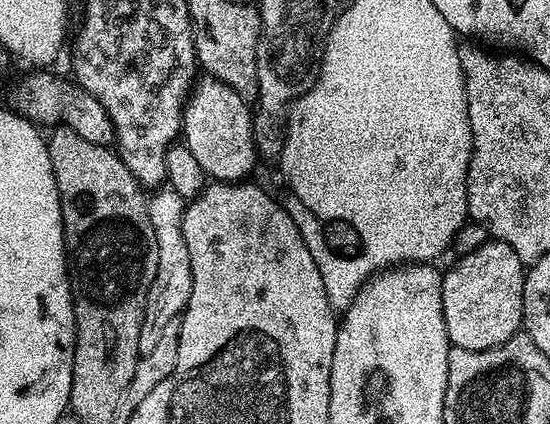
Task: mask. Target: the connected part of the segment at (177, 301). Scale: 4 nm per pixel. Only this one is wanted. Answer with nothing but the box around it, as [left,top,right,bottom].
[139,186,192,357]

